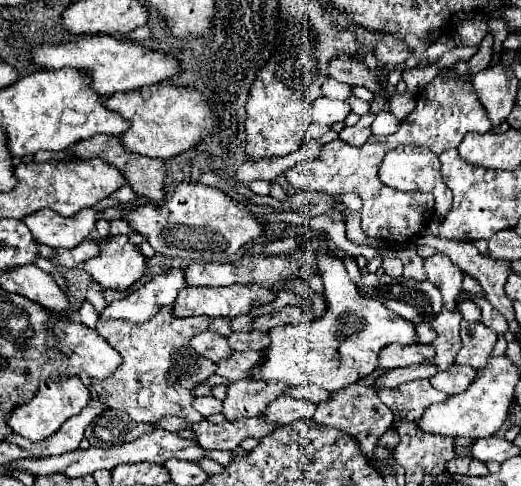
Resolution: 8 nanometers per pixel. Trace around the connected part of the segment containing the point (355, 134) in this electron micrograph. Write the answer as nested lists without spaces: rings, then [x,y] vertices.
[[[366,114],[362,116],[354,126],[344,126],[344,130],[338,134],[340,140],[352,144],[352,146],[362,146],[368,142],[368,138],[372,136],[370,132],[370,124],[374,120],[374,114]]]

